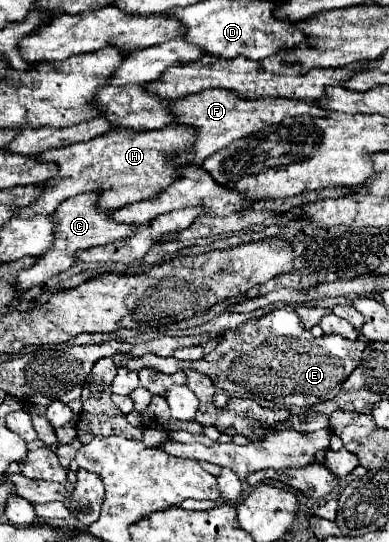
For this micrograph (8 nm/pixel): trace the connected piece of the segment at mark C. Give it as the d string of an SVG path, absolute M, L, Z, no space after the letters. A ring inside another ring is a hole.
M81 193L77 197L67 199L65 203L61 203L57 207L57 211L53 213L55 219L55 229L53 229L53 247L43 253L41 257L37 257L37 263L33 263L33 267L23 269L17 273L17 291L29 291L31 287L43 283L45 279L67 271L71 265L75 265L75 253L79 249L89 249L89 247L97 247L97 245L107 245L113 243L117 239L125 239L129 235L135 233L135 225L123 225L123 223L115 223L109 215L109 211L99 211L95 207L97 201L97 193Z

